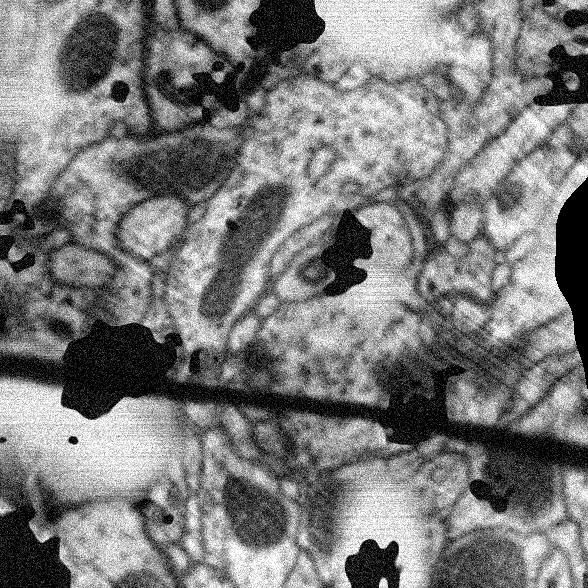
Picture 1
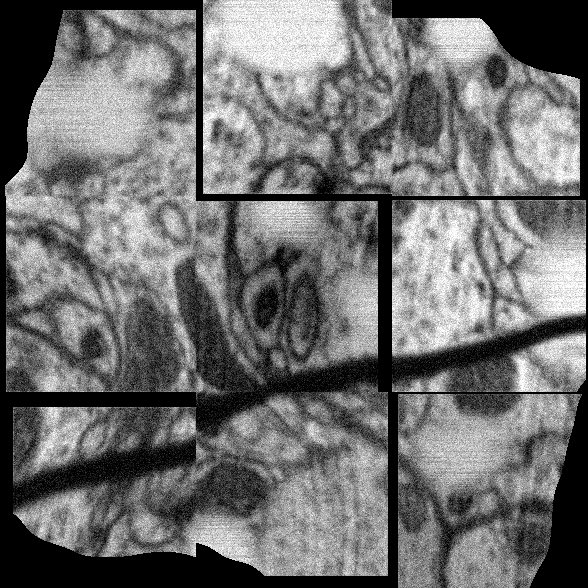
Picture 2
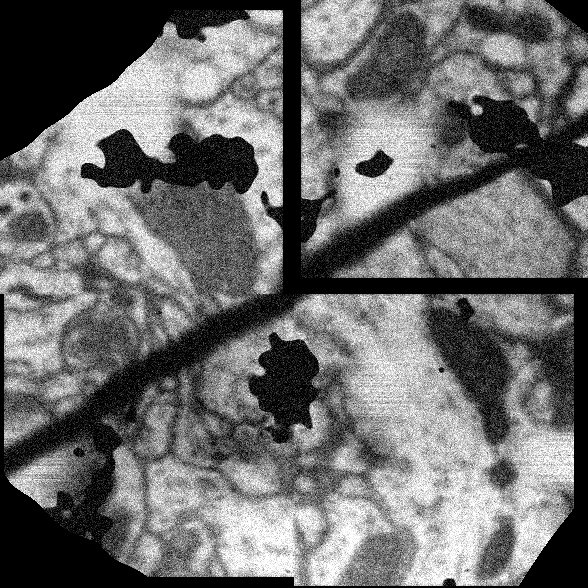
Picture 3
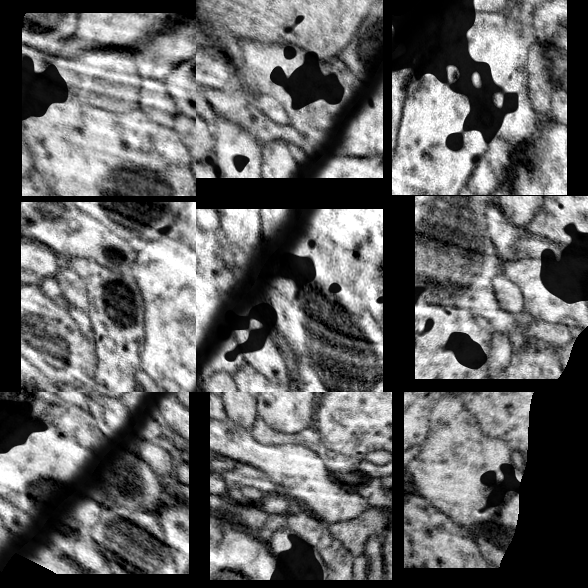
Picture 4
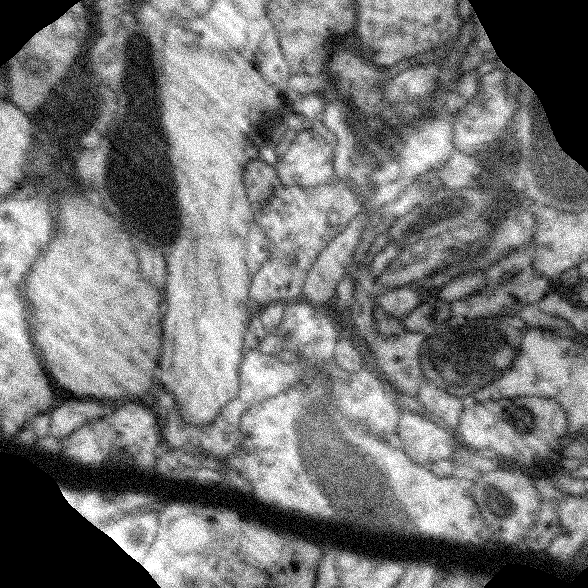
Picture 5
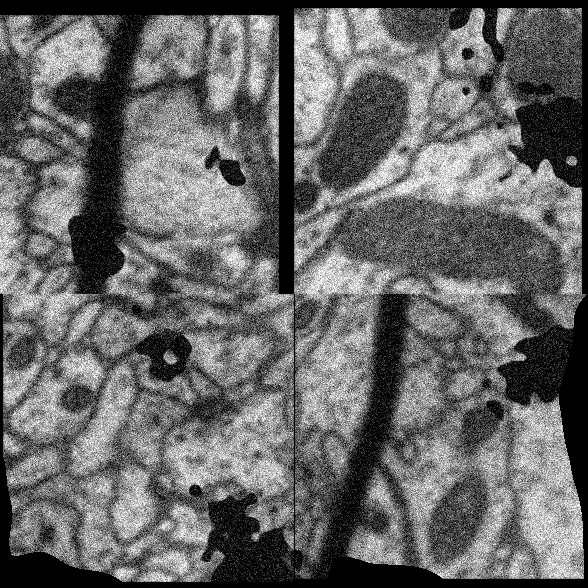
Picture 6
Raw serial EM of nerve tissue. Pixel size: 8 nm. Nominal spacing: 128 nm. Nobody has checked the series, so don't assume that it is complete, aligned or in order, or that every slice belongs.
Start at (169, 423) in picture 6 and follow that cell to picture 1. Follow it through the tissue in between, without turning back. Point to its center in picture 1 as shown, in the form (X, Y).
(469, 129)

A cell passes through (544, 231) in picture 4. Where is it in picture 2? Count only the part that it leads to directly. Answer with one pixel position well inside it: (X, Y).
(25, 433)

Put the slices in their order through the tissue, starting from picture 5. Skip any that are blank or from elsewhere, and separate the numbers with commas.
5, 3, 6, 1, 2, 4

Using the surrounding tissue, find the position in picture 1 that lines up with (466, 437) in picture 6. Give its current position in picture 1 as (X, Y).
(62, 149)

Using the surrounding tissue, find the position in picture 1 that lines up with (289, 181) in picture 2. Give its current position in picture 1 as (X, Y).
(392, 229)

